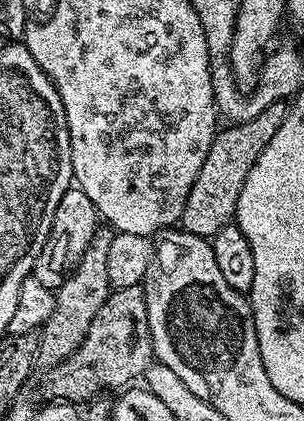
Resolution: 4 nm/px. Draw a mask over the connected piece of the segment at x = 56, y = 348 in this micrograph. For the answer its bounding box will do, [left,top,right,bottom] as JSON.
[37,227,114,367]

